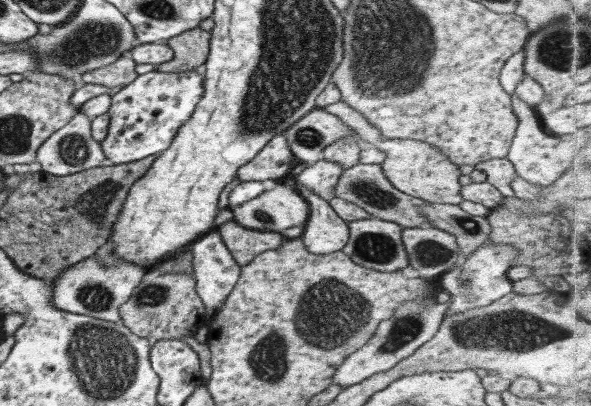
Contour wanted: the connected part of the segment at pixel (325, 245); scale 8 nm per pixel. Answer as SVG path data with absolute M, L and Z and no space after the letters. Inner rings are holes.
M296 187L310 205L301 239L311 253L328 254L342 250L350 238L348 222L341 219L329 202L308 187Z

